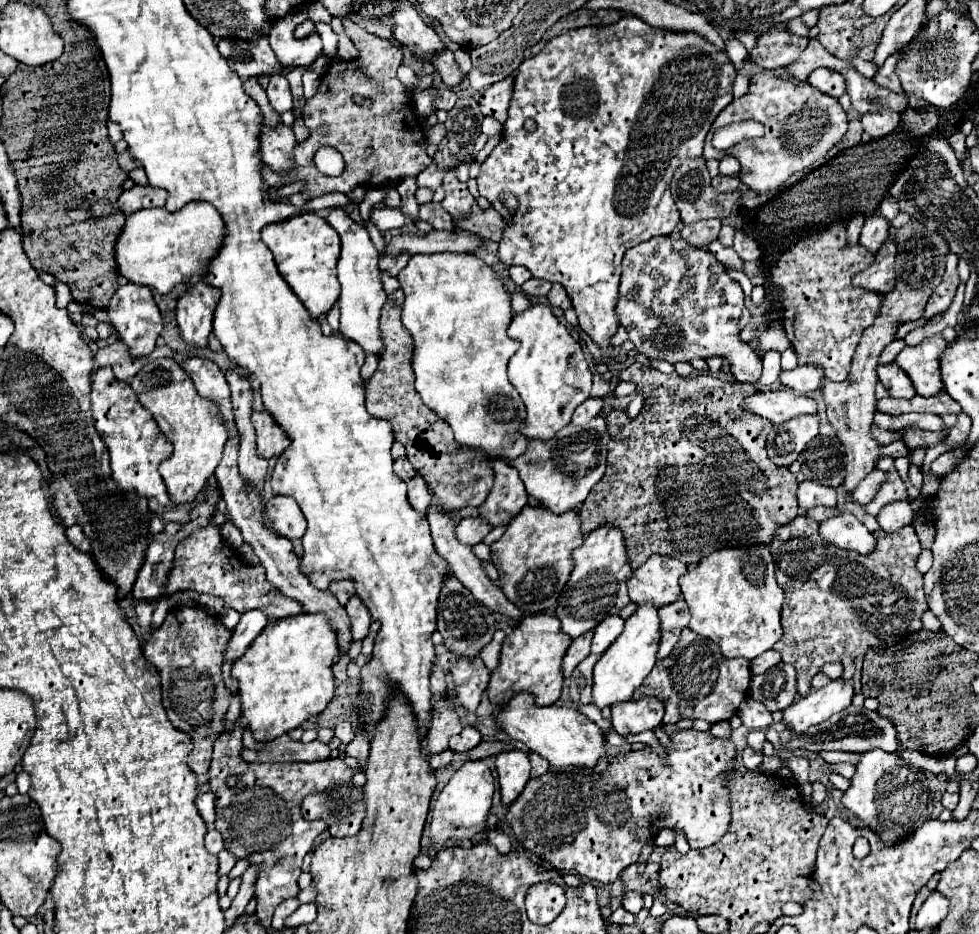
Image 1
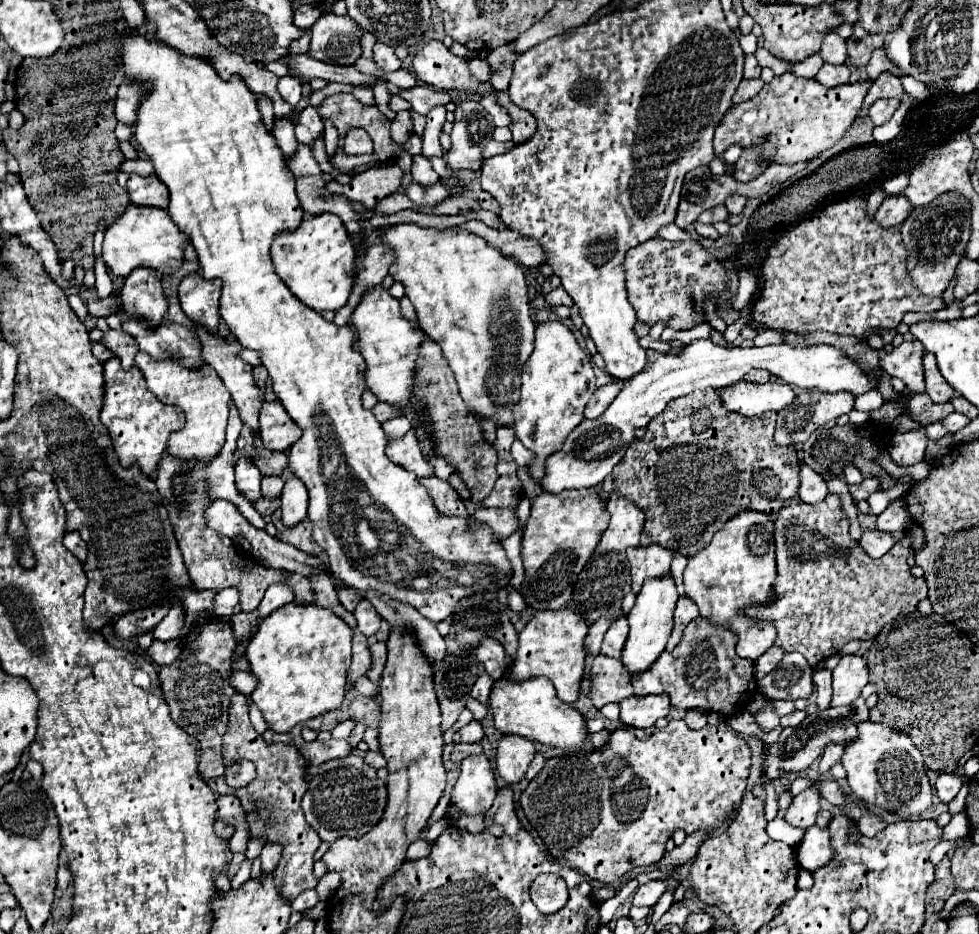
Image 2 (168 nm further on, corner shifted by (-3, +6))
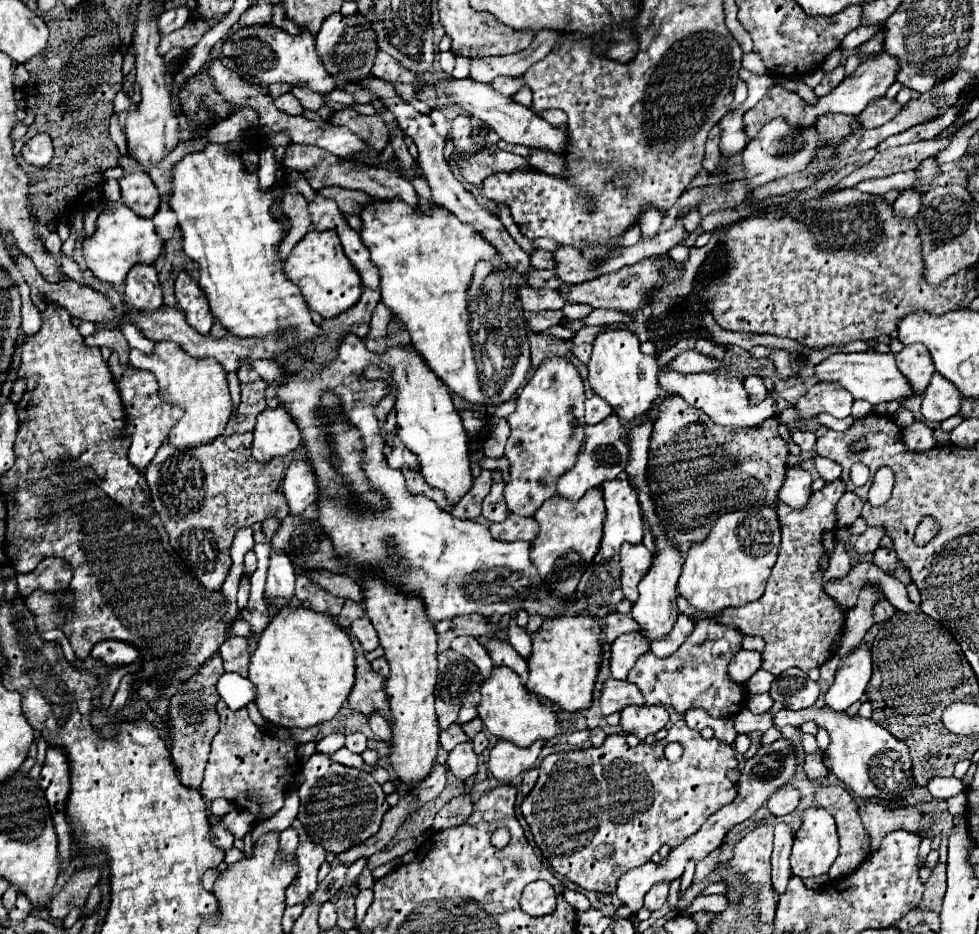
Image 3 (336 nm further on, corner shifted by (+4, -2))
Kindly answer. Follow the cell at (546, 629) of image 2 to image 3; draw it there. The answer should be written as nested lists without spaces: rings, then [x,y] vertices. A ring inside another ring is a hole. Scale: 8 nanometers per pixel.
[[[560,616],[556,620],[544,620],[542,628],[532,634],[532,656],[528,660],[530,678],[526,688],[538,696],[548,698],[566,712],[580,712],[592,704],[592,692],[602,662],[602,628],[592,616]]]

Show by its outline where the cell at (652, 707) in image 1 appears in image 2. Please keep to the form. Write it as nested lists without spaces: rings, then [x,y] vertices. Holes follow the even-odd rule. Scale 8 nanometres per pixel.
[[[657,694],[657,696],[631,696],[619,702],[621,708],[621,722],[633,728],[649,728],[657,722],[657,718],[663,718],[669,714],[669,696]]]

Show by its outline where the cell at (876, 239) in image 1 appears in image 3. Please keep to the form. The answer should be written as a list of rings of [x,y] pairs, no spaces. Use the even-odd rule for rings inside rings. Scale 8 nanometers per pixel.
[[[916,188],[902,190],[900,196],[898,196],[898,200],[892,204],[896,216],[908,216],[908,218],[914,218],[914,216],[918,214],[918,210],[920,210],[920,204],[922,204],[920,196],[922,196],[922,192],[918,192]]]

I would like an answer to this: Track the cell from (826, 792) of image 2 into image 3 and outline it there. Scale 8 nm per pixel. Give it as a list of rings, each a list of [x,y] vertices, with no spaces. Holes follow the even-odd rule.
[[[844,786],[818,788],[816,790],[816,802],[834,816],[836,826],[838,826],[838,836],[840,836],[840,856],[832,864],[828,876],[830,876],[830,880],[844,878],[844,876],[848,876],[850,872],[856,870],[856,864],[860,866],[870,856],[870,838],[868,838],[868,834],[866,834],[866,830],[862,826],[860,816],[858,816],[858,804],[856,804],[856,800],[852,798],[852,794]]]

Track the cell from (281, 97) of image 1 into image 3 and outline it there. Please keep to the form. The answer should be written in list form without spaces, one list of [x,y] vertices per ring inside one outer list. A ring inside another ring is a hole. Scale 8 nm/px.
[[[288,92],[288,94],[282,94],[280,98],[276,98],[276,100],[274,100],[274,106],[276,106],[280,112],[288,114],[288,116],[300,116],[300,114],[304,112],[302,104],[300,104],[290,92]]]

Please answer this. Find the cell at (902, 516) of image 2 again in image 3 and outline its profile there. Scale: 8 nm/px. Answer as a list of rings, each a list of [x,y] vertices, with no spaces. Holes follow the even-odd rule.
[[[876,526],[876,528],[868,528],[864,534],[858,536],[858,540],[856,540],[856,544],[854,544],[854,552],[856,552],[858,556],[872,554],[872,552],[878,548],[882,536],[884,536],[884,530],[882,530],[882,528],[878,528],[878,526]]]

